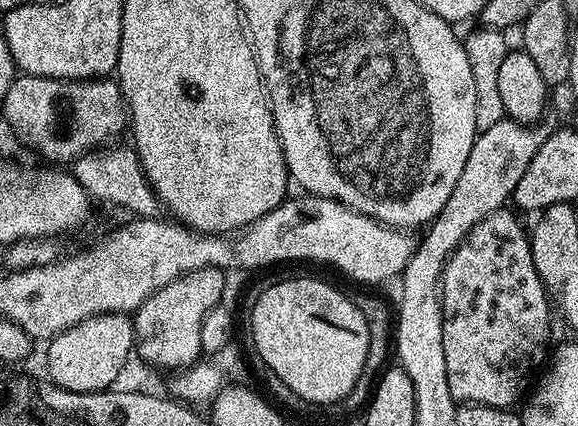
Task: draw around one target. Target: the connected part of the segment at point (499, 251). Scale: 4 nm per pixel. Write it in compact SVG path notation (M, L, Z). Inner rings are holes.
M502 208L495 212L491 212L491 216L479 220L479 224L475 224L475 228L471 228L471 232L457 245L455 252L447 260L447 264L441 273L443 360L447 360L447 384L451 387L451 396L453 397L453 401L458 404L494 406L500 410L516 407L516 402L519 401L518 403L520 403L522 399L530 393L531 387L534 385L539 371L546 365L547 359L551 354L551 346L549 350L549 310L551 314L549 295L546 294L545 285L542 284L539 272L535 268L533 244L530 235L527 233L527 230L524 230L524 228L521 227L521 222L516 216L518 217L512 209Z

